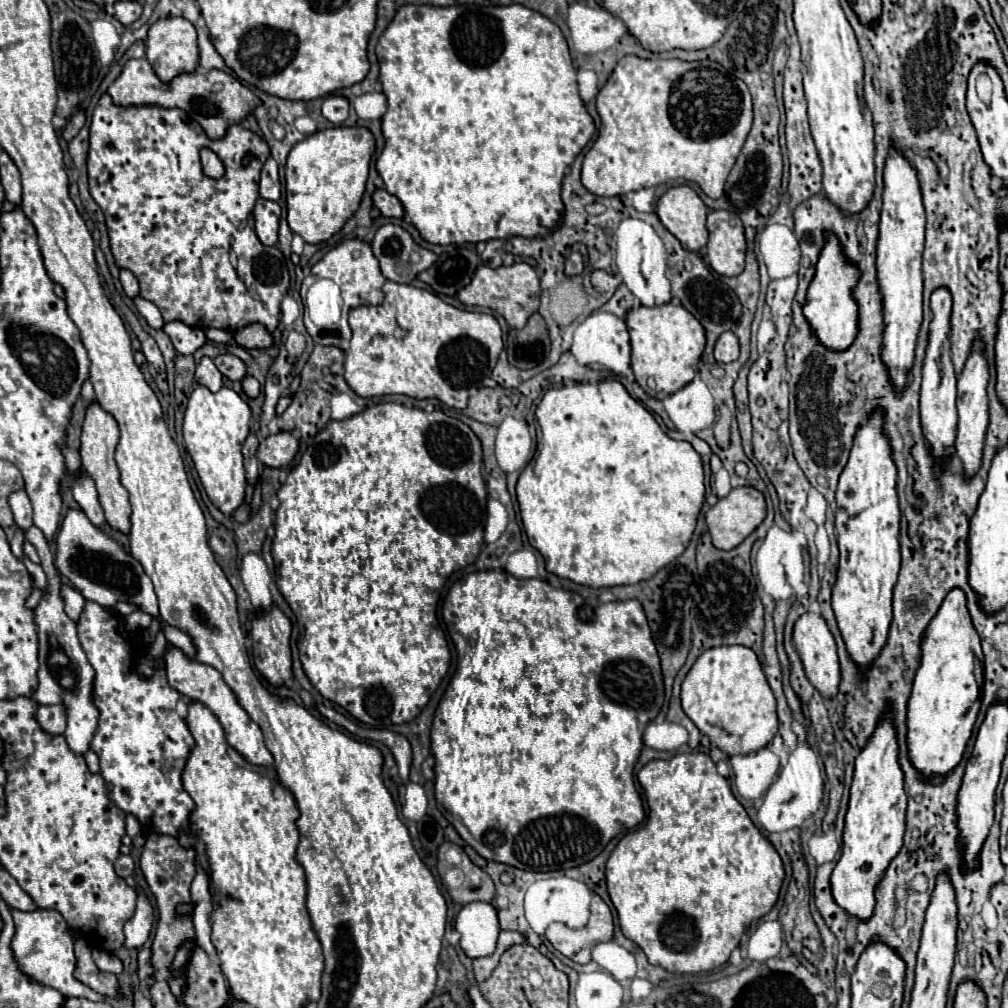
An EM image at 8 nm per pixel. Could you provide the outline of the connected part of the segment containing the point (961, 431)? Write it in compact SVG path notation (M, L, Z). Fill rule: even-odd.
M976 343L974 351L970 353L964 371L958 377L958 437L956 437L956 457L962 461L962 469L966 477L976 475L982 463L982 451L984 451L984 439L988 429L988 399L986 399L986 385L988 385L988 365L982 355L982 345Z

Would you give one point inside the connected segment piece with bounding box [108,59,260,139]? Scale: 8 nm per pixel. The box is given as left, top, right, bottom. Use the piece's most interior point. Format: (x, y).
(215, 99)

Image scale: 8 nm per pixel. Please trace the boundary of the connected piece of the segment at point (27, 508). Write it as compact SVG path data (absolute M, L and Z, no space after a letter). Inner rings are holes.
M16 491L10 495L10 507L12 507L12 513L14 513L14 523L16 527L26 533L34 523L32 523L32 505L30 505L30 499L26 495L26 491Z

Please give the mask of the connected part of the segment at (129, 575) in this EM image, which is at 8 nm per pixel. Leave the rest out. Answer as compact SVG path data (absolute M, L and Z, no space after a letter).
M70 509L64 517L62 527L56 533L56 561L54 563L60 575L70 579L70 583L84 595L84 599L100 603L102 607L114 607L116 601L136 605L140 611L158 619L160 629L164 631L166 639L172 645L180 647L188 657L194 657L196 649L192 645L192 639L180 629L170 627L168 623L160 621L158 601L152 589L152 581L148 579L140 563L132 559L126 551L122 551L122 547L116 541L112 541L104 531L96 529L80 509Z

